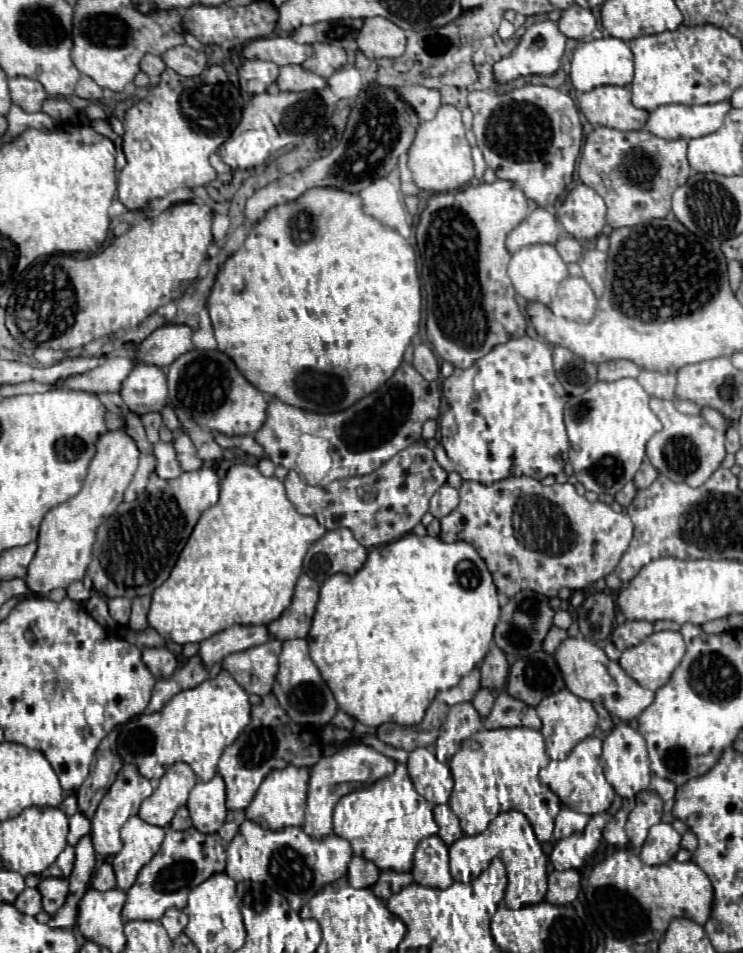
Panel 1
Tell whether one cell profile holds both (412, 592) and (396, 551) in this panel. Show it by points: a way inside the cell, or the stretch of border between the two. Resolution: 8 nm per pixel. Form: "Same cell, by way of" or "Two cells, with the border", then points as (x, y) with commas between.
Same cell, by way of (402, 571)

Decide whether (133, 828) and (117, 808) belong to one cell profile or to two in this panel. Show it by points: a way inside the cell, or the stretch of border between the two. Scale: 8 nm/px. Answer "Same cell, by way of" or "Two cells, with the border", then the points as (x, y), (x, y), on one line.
Two cells, with the border (109, 859), (116, 856), (123, 849), (120, 835), (122, 825), (131, 816), (137, 815)

